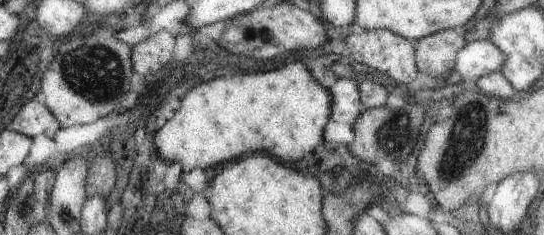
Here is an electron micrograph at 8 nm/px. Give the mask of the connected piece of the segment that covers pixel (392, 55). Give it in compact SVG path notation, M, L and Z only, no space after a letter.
M373 29L363 30L358 34L348 33L344 43L346 43L346 51L351 61L358 61L380 73L386 73L388 77L394 79L395 83L415 82L418 78L412 40L404 39L391 31Z

